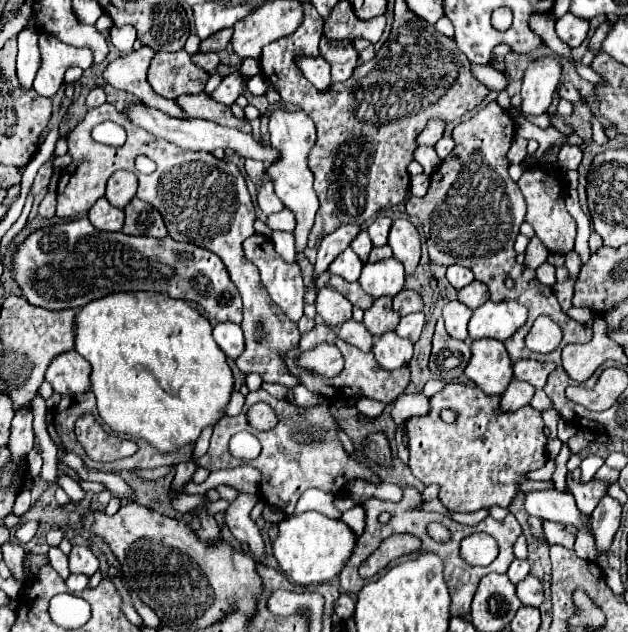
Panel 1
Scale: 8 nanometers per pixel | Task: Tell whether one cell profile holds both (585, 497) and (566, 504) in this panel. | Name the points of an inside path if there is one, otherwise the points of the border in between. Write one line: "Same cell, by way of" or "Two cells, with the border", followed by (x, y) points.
Two cells, with the border (569, 492), (572, 493), (572, 495), (574, 495), (578, 509), (580, 509), (582, 513), (586, 513), (586, 515), (591, 515)

